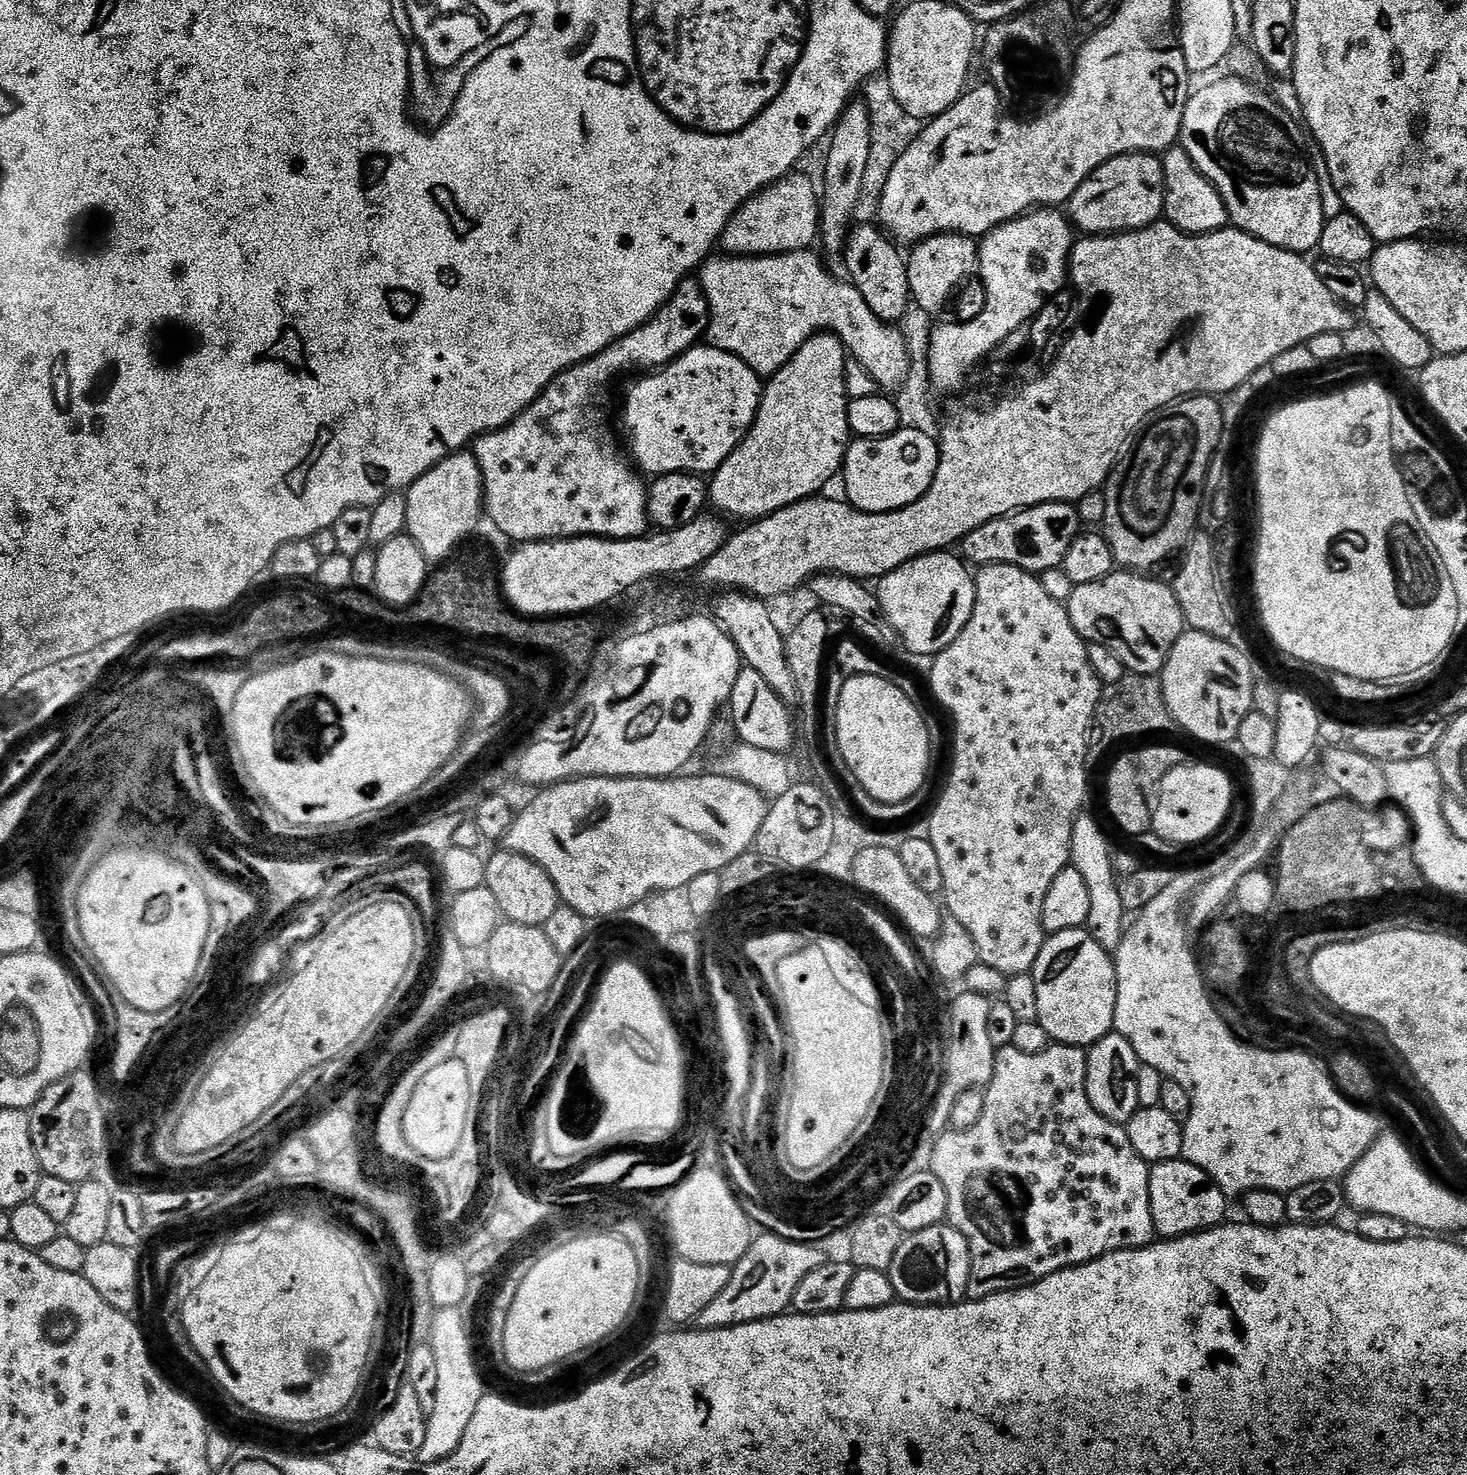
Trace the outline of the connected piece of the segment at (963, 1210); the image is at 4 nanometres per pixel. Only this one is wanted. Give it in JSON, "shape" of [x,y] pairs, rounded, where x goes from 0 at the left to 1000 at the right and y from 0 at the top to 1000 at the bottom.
{"shape":[[[716,707],[713,712],[710,712],[709,715],[697,715],[697,712],[693,711],[680,711],[679,719],[678,720],[678,728],[675,731],[673,738],[670,738],[671,749],[669,750],[669,758],[667,758],[667,761],[664,761],[664,763],[661,763],[661,766],[656,766],[655,767],[650,767],[648,766],[643,767],[638,773],[637,777],[637,782],[634,787],[634,793],[639,799],[639,801],[642,801],[642,804],[645,804],[645,815],[646,816],[646,829],[650,833],[652,833],[654,835],[658,839],[660,847],[663,851],[663,858],[661,858],[661,869],[660,870],[661,882],[669,881],[675,877],[680,877],[681,876],[691,876],[692,873],[699,873],[701,871],[707,871],[709,868],[712,868],[716,864],[723,862],[725,860],[731,860],[736,857],[742,857],[744,854],[747,854],[750,852],[753,852],[757,849],[762,847],[768,847],[768,846],[782,846],[783,843],[789,840],[788,832],[787,831],[787,826],[784,823],[784,801],[783,801],[783,795],[784,790],[778,785],[773,780],[773,777],[770,777],[770,772],[768,767],[764,763],[760,762],[759,759],[751,758],[751,755],[748,755],[748,753],[746,753],[746,750],[743,750],[743,744],[740,742],[740,720],[742,719],[742,714],[738,711],[733,711],[729,708]]]}

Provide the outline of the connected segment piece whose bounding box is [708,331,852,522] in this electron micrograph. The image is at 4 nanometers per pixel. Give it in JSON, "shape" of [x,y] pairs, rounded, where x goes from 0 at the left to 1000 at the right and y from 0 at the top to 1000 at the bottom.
{"shape":[[[557,225],[556,228],[553,228],[547,235],[541,240],[541,243],[539,243],[539,245],[536,245],[536,248],[533,248],[533,251],[530,251],[520,261],[519,268],[518,269],[518,275],[517,275],[517,281],[515,285],[513,287],[513,290],[507,296],[507,299],[504,300],[498,308],[498,311],[495,311],[495,313],[492,313],[492,316],[489,319],[485,321],[484,327],[483,329],[483,338],[485,344],[488,344],[487,346],[491,351],[497,351],[500,350],[502,353],[507,353],[504,354],[515,354],[521,352],[521,351],[528,348],[530,346],[537,344],[540,342],[543,342],[547,339],[553,339],[559,334],[567,325],[573,322],[575,317],[575,309],[578,307],[578,302],[581,296],[581,289],[578,288],[578,273],[579,268],[577,260],[577,249],[579,241],[574,231],[569,226],[564,225]]]}

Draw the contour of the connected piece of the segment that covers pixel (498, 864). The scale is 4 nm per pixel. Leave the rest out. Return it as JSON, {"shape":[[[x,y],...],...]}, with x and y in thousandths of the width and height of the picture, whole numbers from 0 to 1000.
{"shape":[[[346,576],[340,577],[335,581],[332,581],[330,587],[330,601],[336,605],[341,615],[342,622],[348,626],[365,629],[370,628],[383,613],[378,598],[374,595],[372,590],[369,590],[369,587],[367,587],[361,582]]]}

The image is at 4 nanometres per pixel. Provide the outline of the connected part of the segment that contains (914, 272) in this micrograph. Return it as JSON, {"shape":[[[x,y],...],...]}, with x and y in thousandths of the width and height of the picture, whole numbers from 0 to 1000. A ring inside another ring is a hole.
{"shape":[[[643,157],[641,160],[635,160],[633,163],[628,163],[624,166],[622,172],[618,172],[618,178],[619,180],[619,191],[622,197],[622,204],[635,213],[639,213],[649,203],[652,195],[667,182],[667,165],[663,161],[654,160],[652,157]]]}

